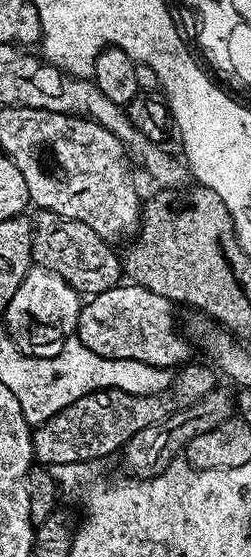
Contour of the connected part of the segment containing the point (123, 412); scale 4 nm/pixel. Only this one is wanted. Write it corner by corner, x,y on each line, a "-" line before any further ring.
202,363
182,366
178,370
179,375
172,378
169,387
158,394
131,394
113,387
90,391
77,398
59,414
52,415
32,430
34,460
40,466
60,469
63,464
103,461
115,451
120,452
140,429
158,424
167,416
189,408
195,401
201,400
218,388
219,375
216,368

